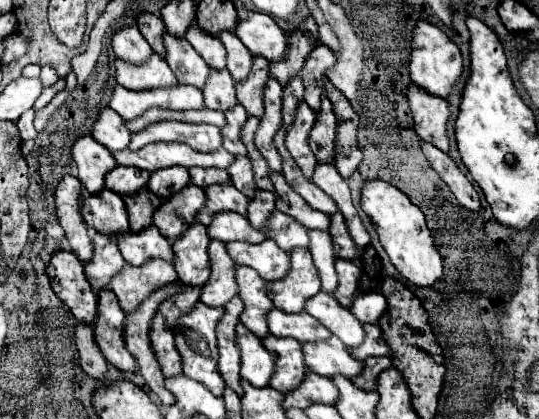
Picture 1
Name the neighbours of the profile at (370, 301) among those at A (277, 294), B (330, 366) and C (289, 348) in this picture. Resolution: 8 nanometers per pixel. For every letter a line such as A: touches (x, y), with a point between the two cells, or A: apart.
A: apart
B: apart
C: apart

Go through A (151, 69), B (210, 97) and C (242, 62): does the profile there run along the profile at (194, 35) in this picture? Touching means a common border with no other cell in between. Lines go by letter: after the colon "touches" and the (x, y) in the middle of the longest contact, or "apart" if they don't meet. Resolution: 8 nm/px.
A: apart
B: touches (218, 70)
C: touches (225, 50)

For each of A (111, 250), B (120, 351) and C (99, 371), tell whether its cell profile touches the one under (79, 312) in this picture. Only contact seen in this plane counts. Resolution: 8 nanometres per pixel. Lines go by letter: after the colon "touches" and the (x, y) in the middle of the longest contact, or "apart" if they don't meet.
A: touches (89, 280)
B: touches (97, 309)
C: touches (86, 324)

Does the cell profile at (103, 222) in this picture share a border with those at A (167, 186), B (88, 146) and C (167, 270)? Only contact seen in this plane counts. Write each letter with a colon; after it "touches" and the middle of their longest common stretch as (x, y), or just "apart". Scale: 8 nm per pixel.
A: apart
B: touches (94, 194)
C: apart

